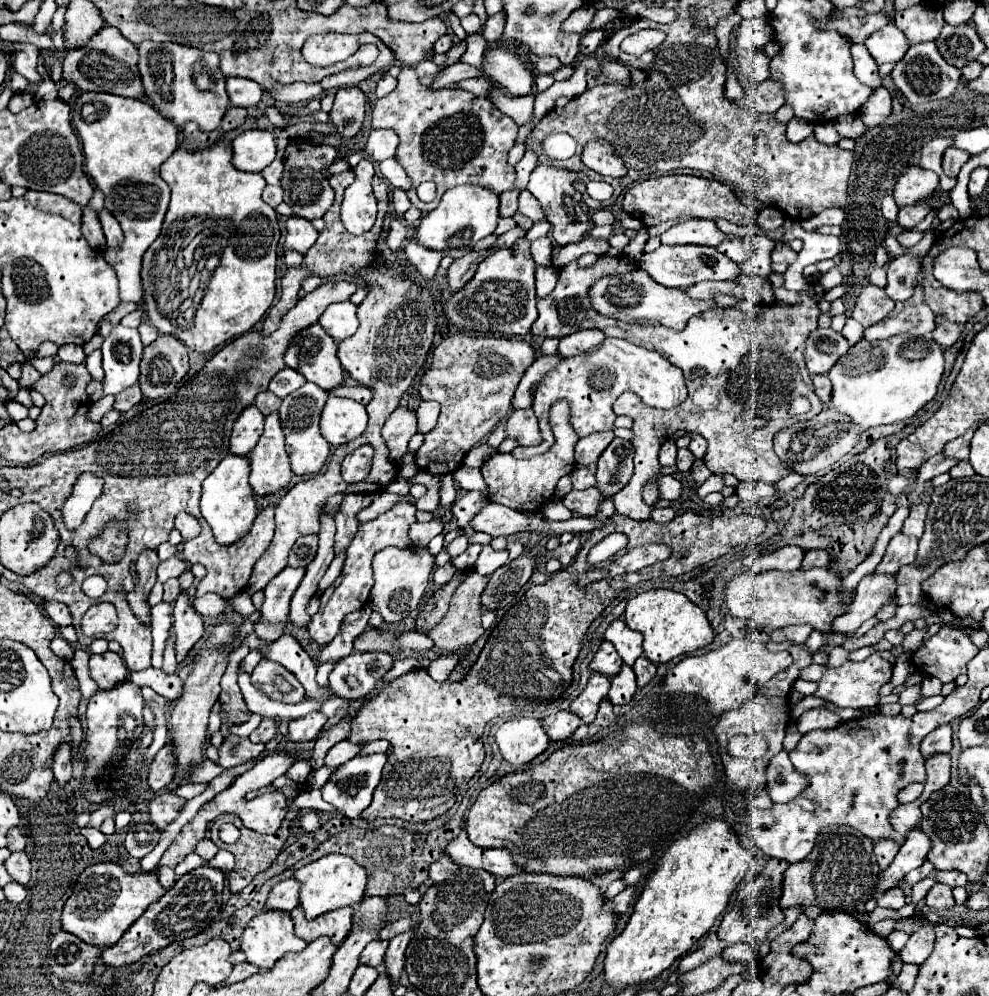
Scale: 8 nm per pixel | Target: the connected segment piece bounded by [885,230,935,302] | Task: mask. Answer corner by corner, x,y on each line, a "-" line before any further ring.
927,230
919,244
909,248
903,256
893,258
887,266
887,286
885,292
895,302
905,302
913,296
917,286
917,270
921,266
921,258
929,252
935,242
935,232

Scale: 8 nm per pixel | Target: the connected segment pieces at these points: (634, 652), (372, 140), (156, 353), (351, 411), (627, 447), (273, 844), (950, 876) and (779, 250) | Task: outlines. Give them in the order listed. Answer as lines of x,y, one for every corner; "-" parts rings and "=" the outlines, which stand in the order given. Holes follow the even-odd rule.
621,618
615,620
607,632
605,638
615,646
619,656
623,658
623,664
633,666
633,662
643,656
643,636
639,632
633,632
=
371,130
365,152
351,154
347,158
347,164
351,164
351,168
355,168
363,156
365,158
369,156
371,160
377,160
377,162
393,158
397,154
397,146
399,146
399,136
393,130
=
161,334
143,352
139,386
143,398
157,400
175,392
179,380
189,372
187,348
173,336
=
329,396
321,414
321,436
331,446
341,446
361,436
367,426
367,412
363,404
349,398
=
615,438
597,462
597,486
605,496
615,496
627,486
633,474
633,444
629,440
=
287,788
287,804
289,804
289,814
287,814
287,818
285,818
285,824
283,824
283,828
275,834
275,836
261,836
261,834
257,834
257,832
253,832
253,830
247,830
245,826
241,823
239,818
233,814
224,814
213,822
210,828
210,839
221,848
221,850
227,850
227,852
231,852
233,856
235,856
235,870
229,874
229,890
231,890
231,894
235,894
235,892
241,892
247,884
251,884
251,880
259,874
259,872
263,872
263,870
267,870
271,864
273,864
273,860
277,858
277,854
281,852
281,848
283,848
283,844
287,842
287,836
289,836
289,828
291,828
291,822
293,820
297,820
299,818
299,808
293,804
293,800
297,798
297,794
299,794
299,790
291,790
291,788
-
222,823
232,823
239,830
241,830
241,836
239,836
239,840
235,842
235,844
223,844
219,838
219,829
=
937,872
937,874
935,874
935,882
947,884
947,886
951,886
951,888
957,888
957,886
967,886
965,876
961,876
959,872
=
777,244
773,254
771,254
771,260
773,262
787,262
787,264
793,264
797,259
797,254
791,250
789,244

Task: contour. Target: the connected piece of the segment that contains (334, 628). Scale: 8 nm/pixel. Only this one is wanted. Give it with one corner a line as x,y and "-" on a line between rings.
401,502
401,504
397,504
397,508
391,508
389,512
377,516
375,520
359,524
357,534
355,534
355,538
351,540
351,544
347,548
347,560
345,560
341,576
333,584
335,588
331,586
321,594
321,608
313,616
313,620
309,624
309,634
317,644
321,644
321,646
329,644
337,636
343,618
349,612
359,610
359,608
363,608
367,604
369,592
371,592
374,585
372,560
375,552
381,550
381,548
387,548
387,546
395,546
395,548
411,548
413,546
411,538
407,536
407,530
409,530
409,526
413,522
415,522
415,506
409,504
409,502

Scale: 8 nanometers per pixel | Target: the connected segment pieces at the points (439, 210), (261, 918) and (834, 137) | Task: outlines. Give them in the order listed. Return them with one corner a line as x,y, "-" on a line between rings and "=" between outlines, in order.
475,184
455,186
443,194
439,206
433,212
421,218
421,224
417,228
417,242
445,256
461,258
473,250
475,242
493,234
493,230
497,228
497,220
499,220
499,196
495,192
=
269,910
259,912
249,922
249,926
245,928
243,938
241,938
241,952
247,956
247,962
255,964
257,968
265,968
265,970
271,970
275,966
275,962
279,958
283,958
287,952
301,952
305,946
307,946
305,940
295,936
293,922
287,912
269,912
=
817,122
813,136
823,144
837,144
841,140
841,136
837,134
837,130
833,128
831,122

